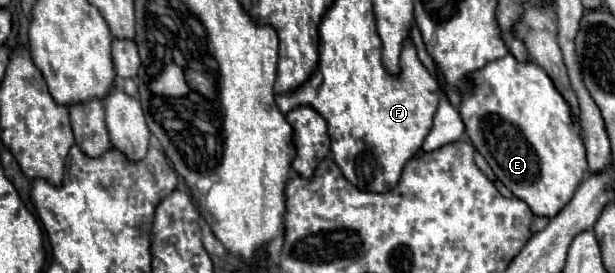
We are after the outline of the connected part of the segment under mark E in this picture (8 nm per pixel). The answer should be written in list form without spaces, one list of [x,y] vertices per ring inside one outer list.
[[[512,54],[506,58],[486,64],[486,68],[472,74],[474,88],[462,94],[460,116],[466,124],[466,134],[470,136],[474,148],[486,158],[496,178],[520,200],[524,200],[534,216],[554,218],[566,202],[574,196],[574,190],[582,184],[584,172],[588,172],[586,148],[582,138],[582,126],[572,114],[570,104],[556,90],[550,76],[534,62],[518,62]]]

